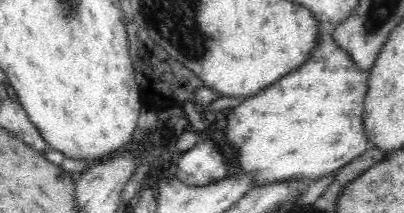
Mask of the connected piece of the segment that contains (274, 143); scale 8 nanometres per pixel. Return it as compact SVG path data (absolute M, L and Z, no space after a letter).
M318 32L315 49L307 57L306 63L225 112L225 143L235 149L239 169L253 178L253 186L259 188L293 182L294 179L331 176L359 155L363 155L369 147L362 120L369 74L369 71L356 68L348 53L333 41L332 34Z

